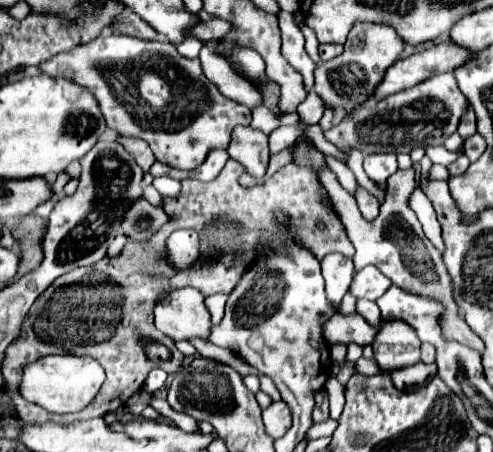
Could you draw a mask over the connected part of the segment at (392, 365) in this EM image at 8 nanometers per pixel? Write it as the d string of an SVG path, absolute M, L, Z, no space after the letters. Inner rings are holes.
M387 321L373 343L375 361L379 369L387 373L415 365L417 361L421 361L419 345L421 343L409 325L405 325L403 321Z

